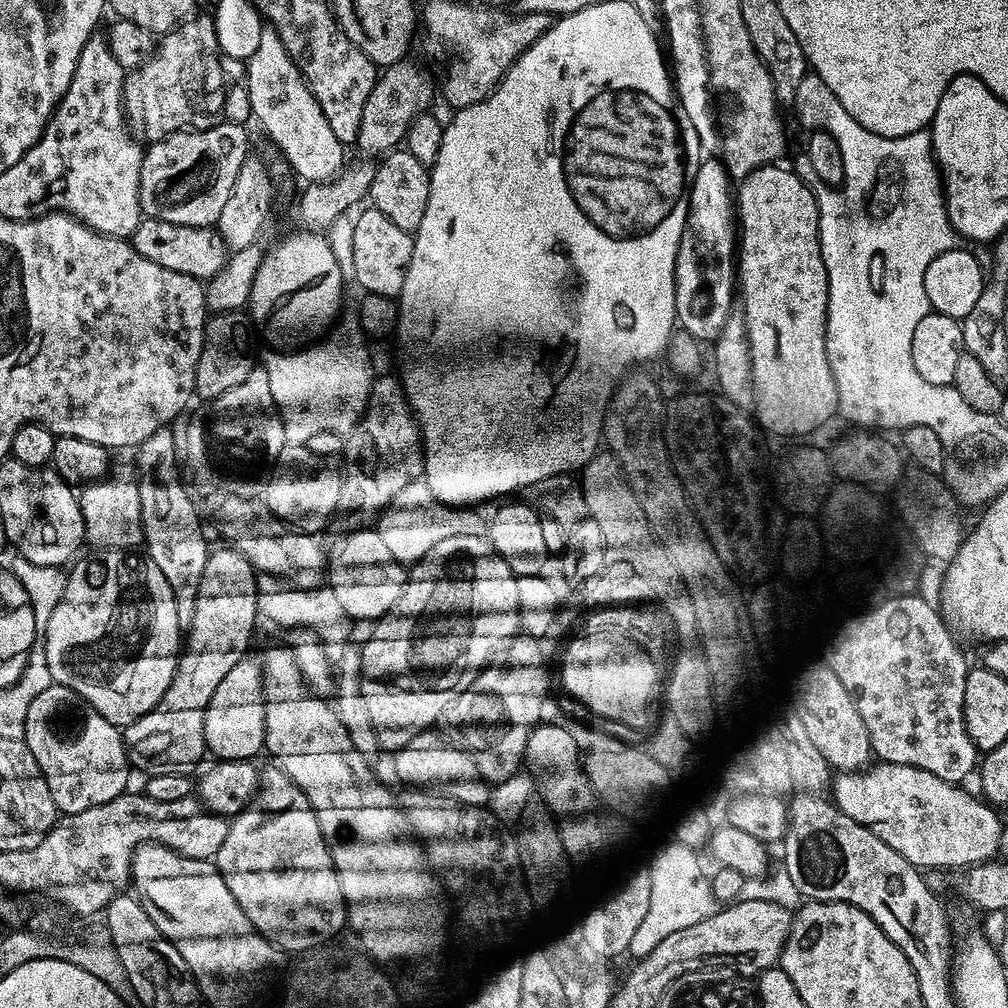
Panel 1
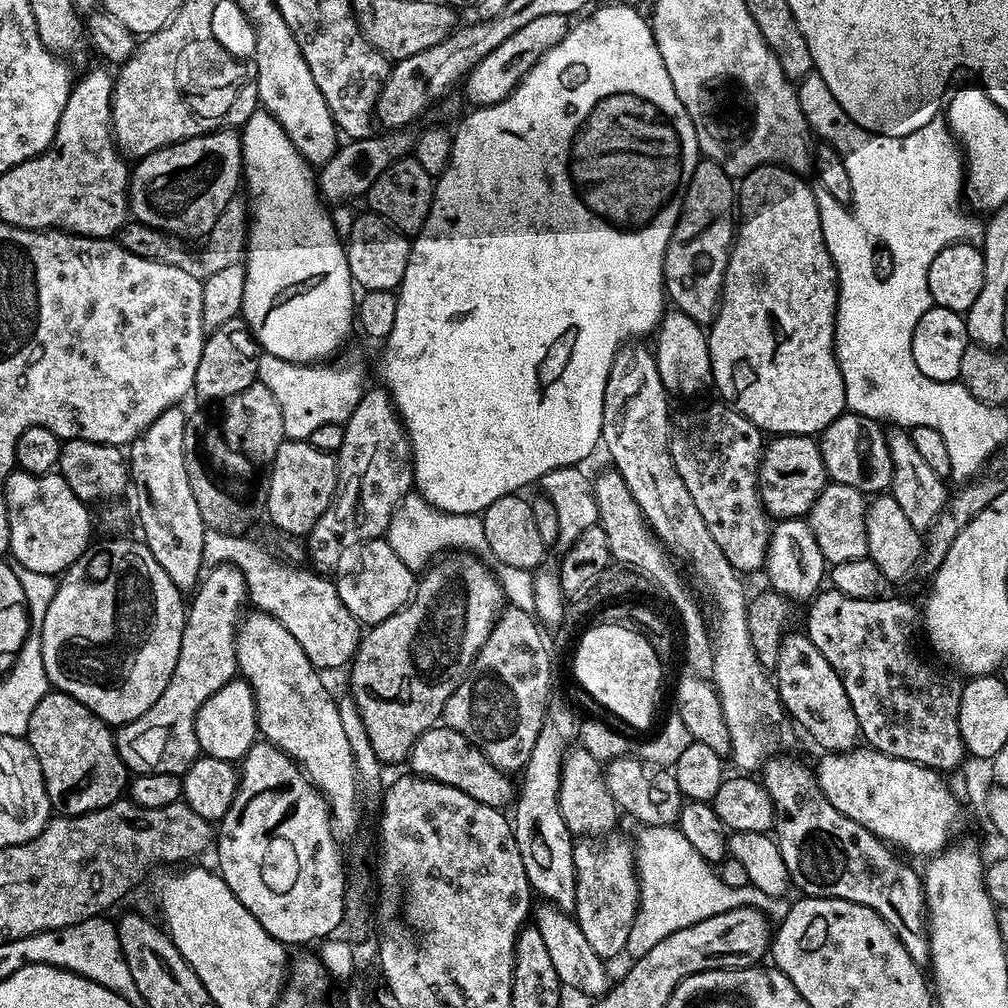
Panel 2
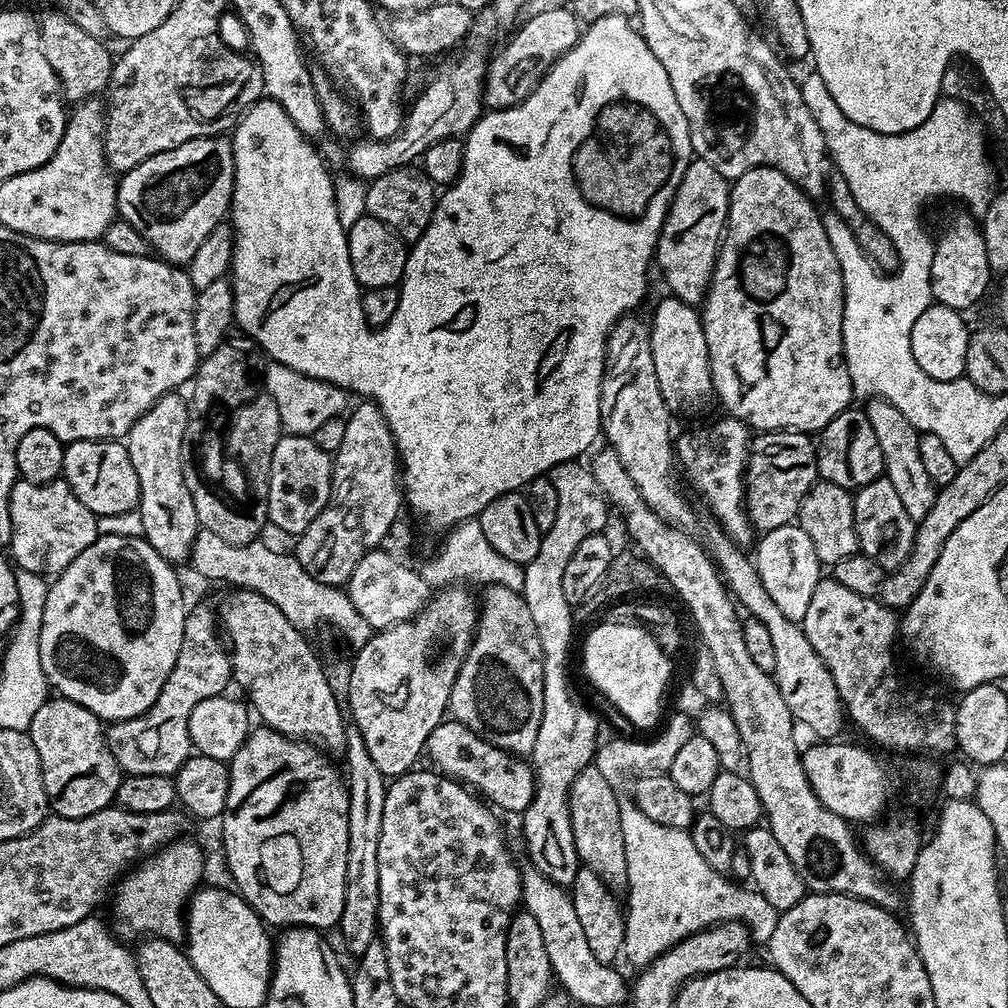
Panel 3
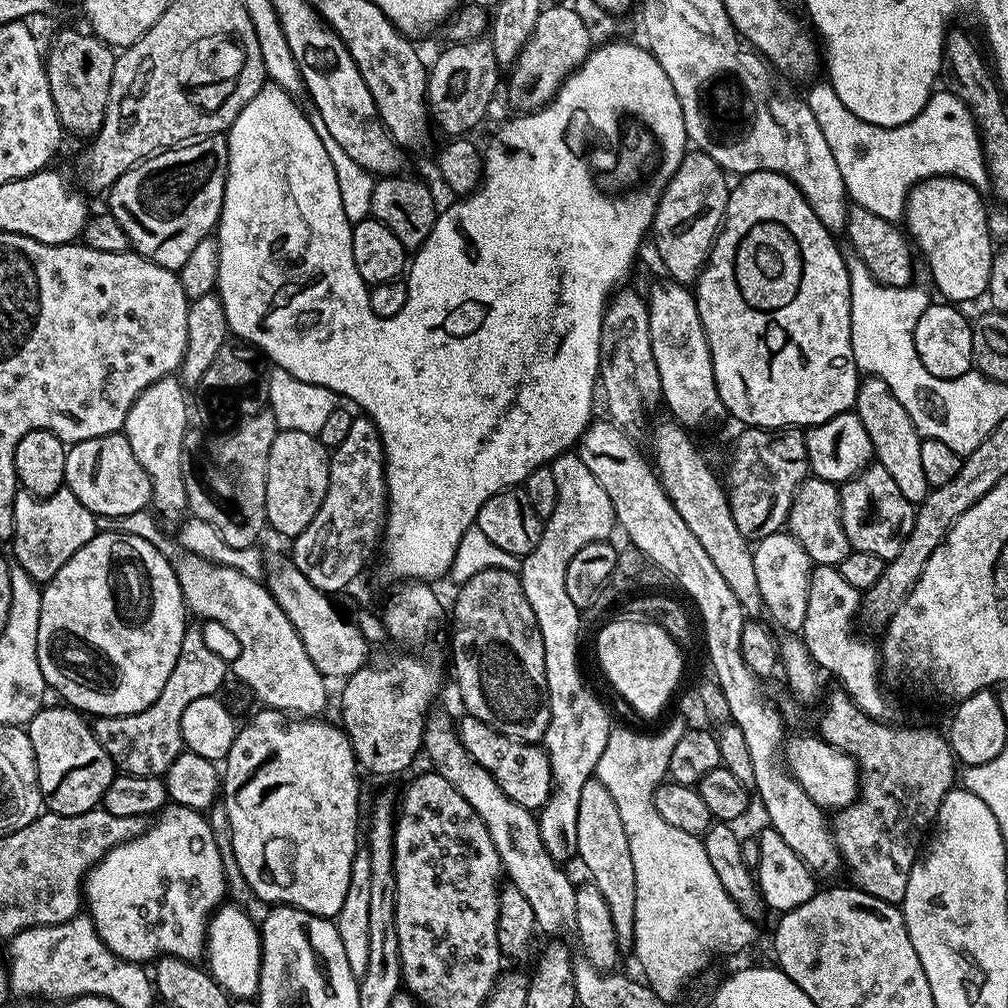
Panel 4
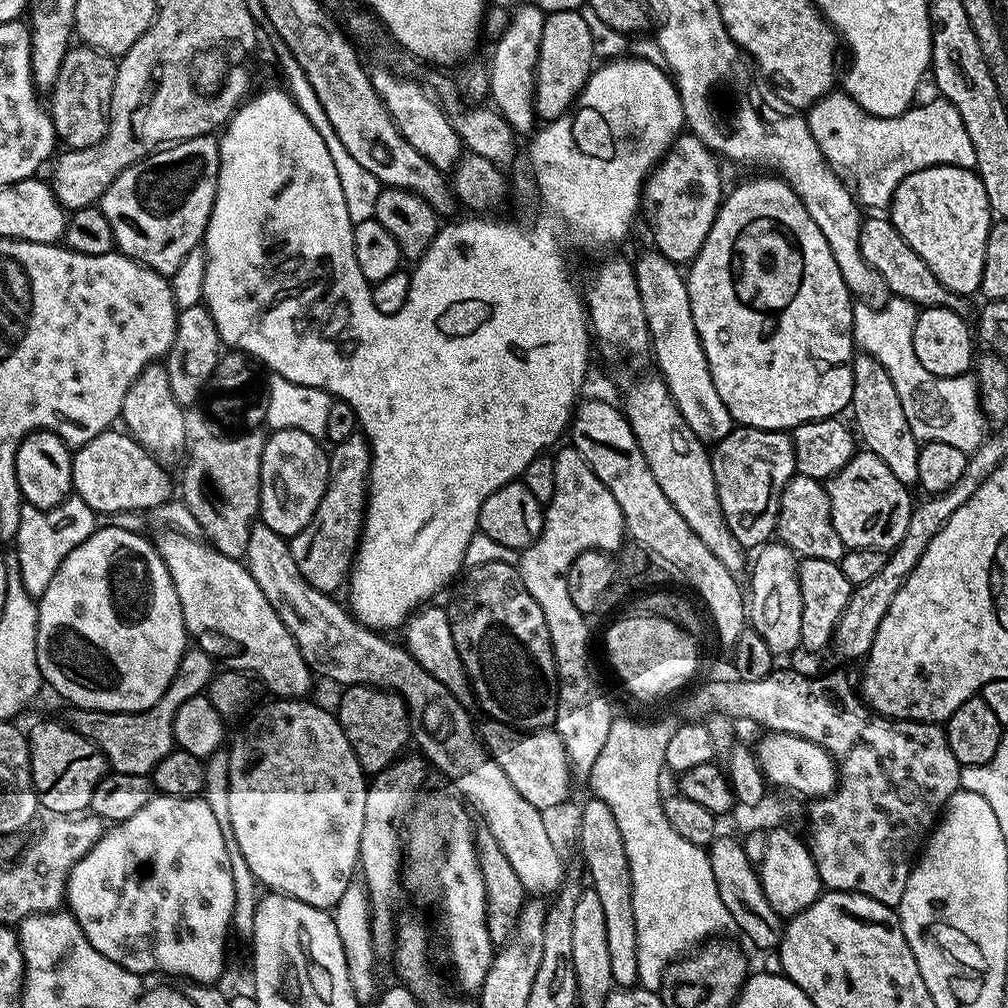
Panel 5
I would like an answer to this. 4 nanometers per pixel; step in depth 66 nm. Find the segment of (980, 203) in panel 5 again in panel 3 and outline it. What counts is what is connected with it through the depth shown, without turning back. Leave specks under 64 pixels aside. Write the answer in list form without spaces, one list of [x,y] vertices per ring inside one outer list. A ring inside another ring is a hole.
[[[956,216],[948,224],[948,229],[936,240],[936,253],[932,263],[931,299],[937,304],[945,304],[957,310],[965,310],[976,304],[988,288],[988,279],[994,273],[987,264],[986,245],[977,221],[968,216]]]

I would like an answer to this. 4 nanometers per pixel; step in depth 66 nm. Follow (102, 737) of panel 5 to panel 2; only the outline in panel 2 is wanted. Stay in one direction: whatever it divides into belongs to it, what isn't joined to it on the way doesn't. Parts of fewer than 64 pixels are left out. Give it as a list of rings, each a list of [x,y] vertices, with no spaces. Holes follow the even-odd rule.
[[[220,564],[209,567],[203,573],[200,583],[191,593],[190,603],[186,608],[182,646],[178,650],[178,662],[174,666],[174,674],[170,682],[166,682],[166,690],[162,690],[158,702],[154,702],[154,706],[150,706],[146,714],[134,718],[129,724],[121,724],[115,729],[116,749],[129,773],[183,774],[197,756],[201,755],[196,737],[196,715],[202,702],[206,702],[210,694],[222,690],[222,686],[229,684],[237,675],[236,634],[242,620],[242,613],[248,603],[248,586],[242,570],[235,568],[232,564]]]

